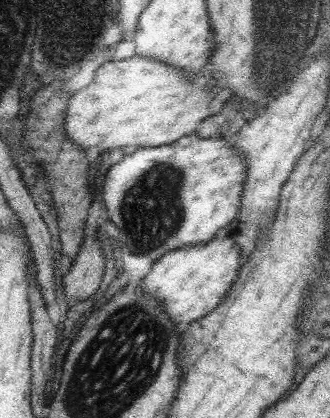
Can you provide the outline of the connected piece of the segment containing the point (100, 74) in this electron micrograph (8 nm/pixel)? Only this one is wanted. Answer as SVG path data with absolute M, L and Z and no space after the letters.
M144 56L105 61L95 69L89 84L68 96L63 119L64 136L79 148L91 150L171 144L192 134L199 122L211 115L207 105L215 94L210 92L209 82L193 89L194 82L188 80L180 68Z

